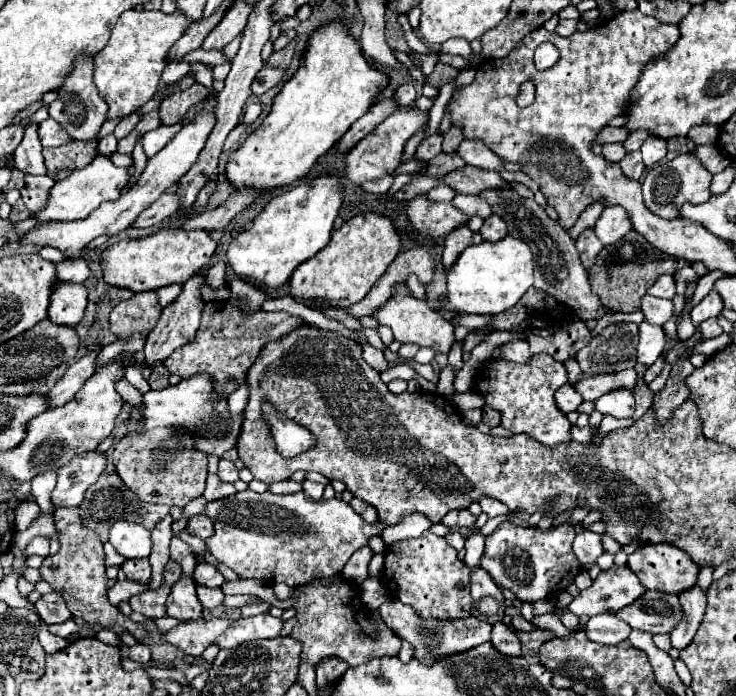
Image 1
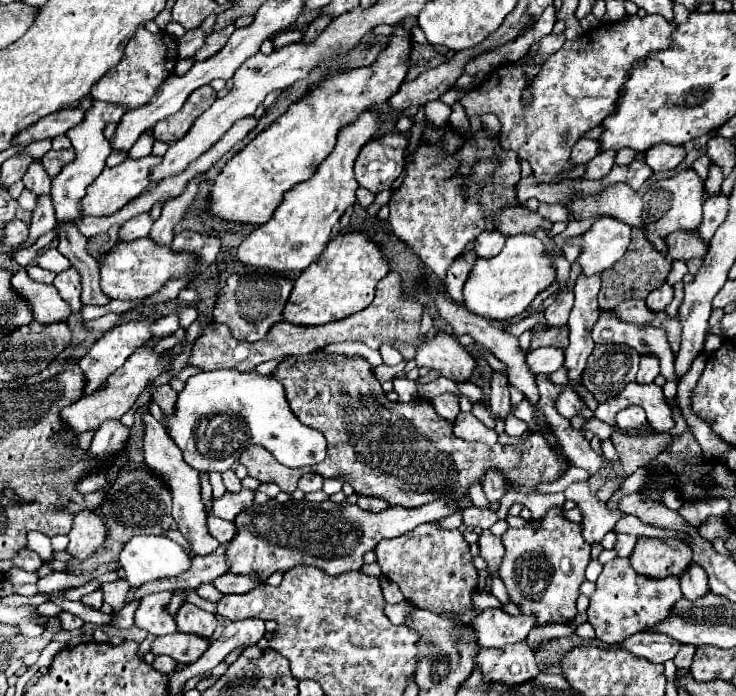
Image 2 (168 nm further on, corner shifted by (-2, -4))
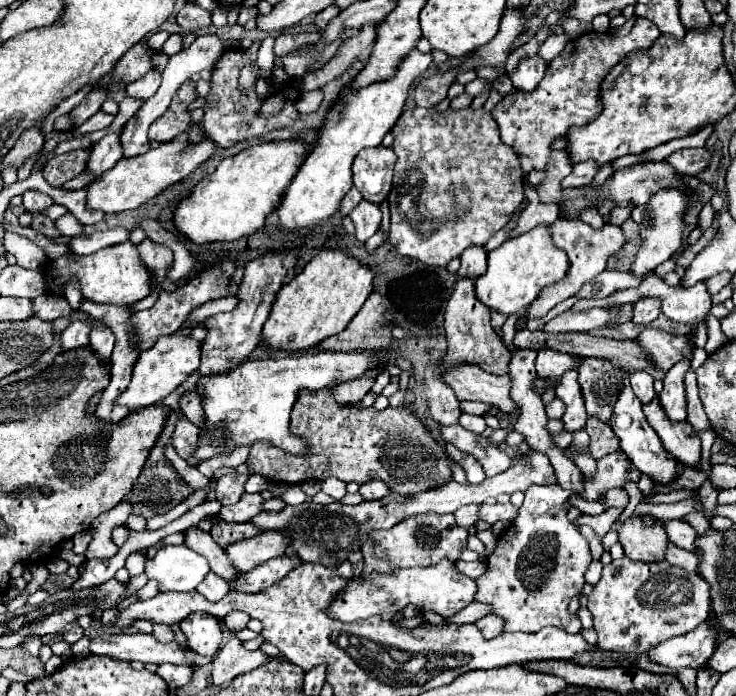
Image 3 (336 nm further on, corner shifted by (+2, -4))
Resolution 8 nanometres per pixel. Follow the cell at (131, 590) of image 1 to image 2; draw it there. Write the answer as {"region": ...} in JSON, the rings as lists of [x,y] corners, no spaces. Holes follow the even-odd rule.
{"region":[[[221,544],[213,554],[209,556],[193,556],[193,562],[185,574],[179,574],[179,578],[159,578],[157,582],[147,582],[145,586],[139,586],[133,592],[135,600],[141,600],[147,594],[163,592],[163,590],[183,590],[183,588],[197,588],[199,584],[213,582],[217,576],[227,572],[227,560],[225,560],[225,544]]]}

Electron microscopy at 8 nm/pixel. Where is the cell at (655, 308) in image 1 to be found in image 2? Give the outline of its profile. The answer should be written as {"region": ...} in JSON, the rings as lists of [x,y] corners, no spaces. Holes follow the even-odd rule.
{"region":[[[627,300],[627,302],[621,302],[617,308],[615,308],[617,316],[625,322],[635,322],[635,324],[649,324],[657,312],[649,310],[647,304],[643,300]]]}

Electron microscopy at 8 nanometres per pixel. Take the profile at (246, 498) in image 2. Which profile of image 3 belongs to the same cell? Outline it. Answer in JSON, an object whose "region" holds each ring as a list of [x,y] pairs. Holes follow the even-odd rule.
{"region":[[[245,494],[237,504],[233,506],[221,506],[221,518],[225,522],[249,522],[253,516],[261,512],[263,498],[261,494]]]}

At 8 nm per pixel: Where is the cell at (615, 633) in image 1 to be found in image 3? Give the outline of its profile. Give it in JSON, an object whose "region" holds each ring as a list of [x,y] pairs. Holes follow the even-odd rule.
{"region":[[[703,622],[689,634],[669,638],[661,642],[657,648],[649,650],[649,658],[667,668],[703,668],[707,666],[715,646],[717,646],[717,630]]]}

